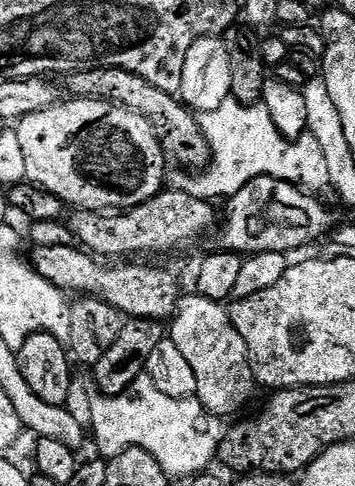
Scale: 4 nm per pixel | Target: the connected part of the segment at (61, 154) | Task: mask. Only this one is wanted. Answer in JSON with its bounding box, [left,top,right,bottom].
[16,97,167,212]

